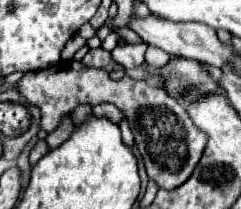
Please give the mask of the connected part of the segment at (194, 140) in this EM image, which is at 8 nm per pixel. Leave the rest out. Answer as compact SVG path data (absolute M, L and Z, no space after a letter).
M62 61L52 67L46 67L44 71L26 73L20 79L18 89L22 91L28 103L40 107L40 127L46 133L52 133L60 125L60 121L82 103L88 103L90 107L98 103L114 103L128 119L148 177L156 181L160 189L170 191L190 179L208 143L208 135L196 129L186 107L180 105L174 97L170 97L164 89L150 87L148 83L136 81L128 75L124 75L120 81L112 81L106 71L84 67L80 61Z

